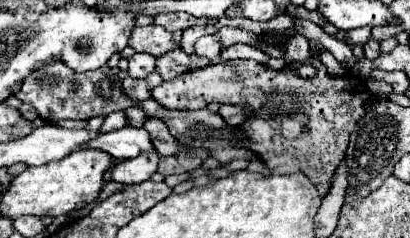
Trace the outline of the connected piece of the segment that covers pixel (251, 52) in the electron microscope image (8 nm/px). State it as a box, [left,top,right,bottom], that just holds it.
[221,45,269,63]

